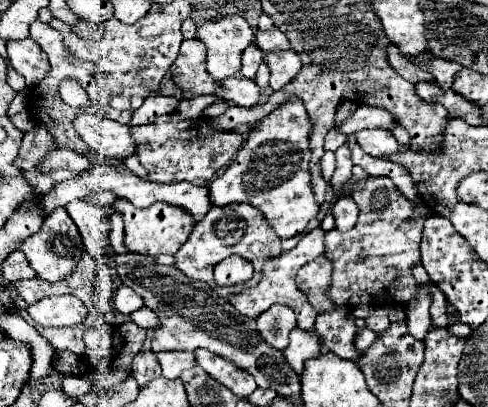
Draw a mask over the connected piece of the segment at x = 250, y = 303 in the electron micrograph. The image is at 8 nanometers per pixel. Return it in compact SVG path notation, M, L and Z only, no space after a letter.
M315 228L313 232L305 234L299 244L293 248L293 250L287 250L287 252L281 252L277 258L273 258L271 262L267 262L263 266L263 274L261 274L261 280L255 288L249 288L249 290L241 290L237 294L231 294L229 296L229 302L239 310L243 312L247 318L257 318L259 314L263 314L271 304L285 304L289 308L293 308L293 312L297 314L297 326L303 328L303 330L311 330L313 324L315 324L315 310L313 306L307 302L305 294L297 288L295 284L295 274L301 266L305 266L307 262L315 260L317 256L321 256L325 252L325 244L323 244L323 236L325 232L321 228Z

